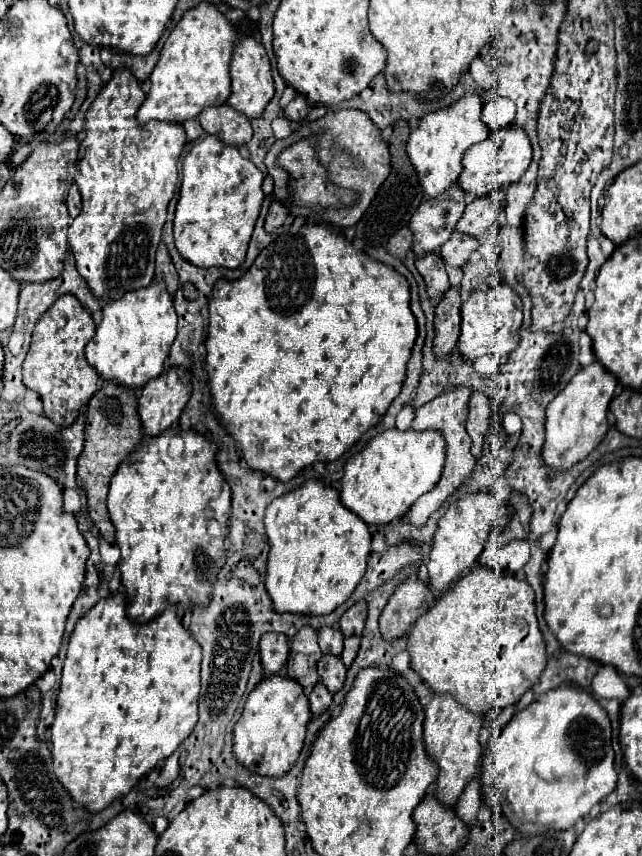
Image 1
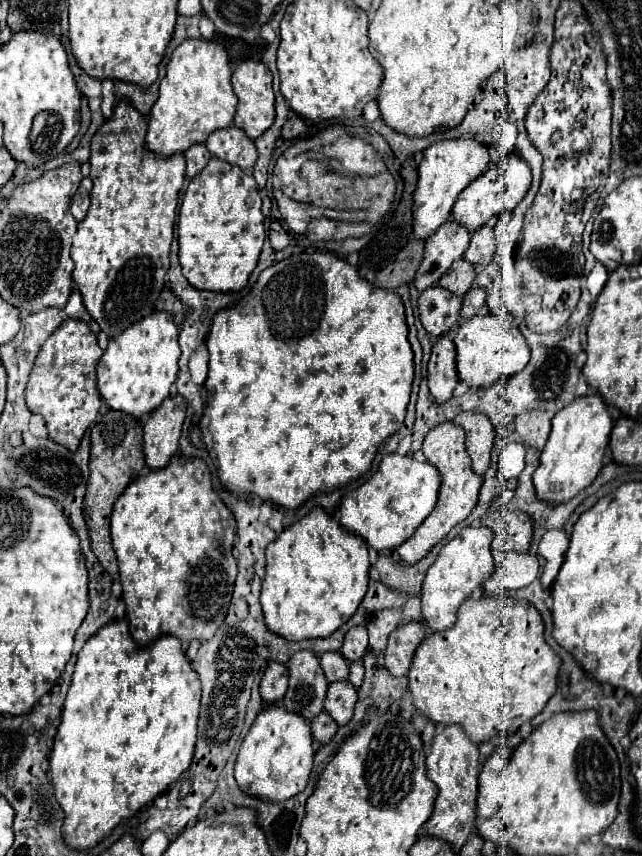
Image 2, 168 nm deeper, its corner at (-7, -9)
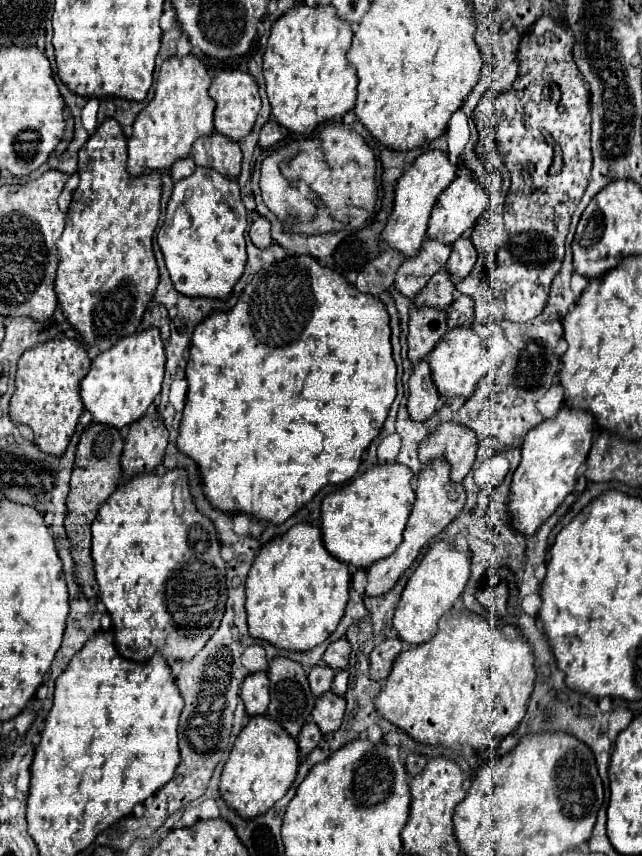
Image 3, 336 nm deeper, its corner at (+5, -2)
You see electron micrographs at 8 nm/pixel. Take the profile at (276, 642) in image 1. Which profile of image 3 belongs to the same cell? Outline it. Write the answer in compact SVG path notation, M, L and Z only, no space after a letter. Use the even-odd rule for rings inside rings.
M254 672L250 674L244 684L242 684L242 700L244 700L244 706L246 706L246 712L248 716L262 716L266 714L268 710L268 676L266 672Z

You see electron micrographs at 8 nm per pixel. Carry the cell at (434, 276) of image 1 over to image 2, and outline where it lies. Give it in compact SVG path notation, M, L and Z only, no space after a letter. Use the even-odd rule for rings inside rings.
M432 285L428 291L422 291L418 299L420 321L432 339L448 333L454 327L460 305L462 299L458 295L452 295L448 289L440 289L440 285Z

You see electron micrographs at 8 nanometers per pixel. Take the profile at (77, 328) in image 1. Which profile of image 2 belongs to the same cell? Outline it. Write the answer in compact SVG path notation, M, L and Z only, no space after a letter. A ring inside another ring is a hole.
M66 319L42 345L30 381L26 387L26 403L32 413L44 417L48 433L56 443L76 451L84 431L98 419L102 405L96 391L96 363L102 357L96 335L84 321Z

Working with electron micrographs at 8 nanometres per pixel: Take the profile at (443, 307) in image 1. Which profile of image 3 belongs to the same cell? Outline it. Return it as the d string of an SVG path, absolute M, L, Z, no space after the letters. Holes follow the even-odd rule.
M420 362L410 376L410 396L408 396L408 416L416 422L428 420L438 408L438 392L432 382L428 362Z

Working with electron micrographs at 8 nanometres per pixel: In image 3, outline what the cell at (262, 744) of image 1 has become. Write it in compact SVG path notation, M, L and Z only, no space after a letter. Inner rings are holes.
M254 716L238 734L220 776L220 794L244 820L262 816L286 796L298 770L298 744L268 716Z

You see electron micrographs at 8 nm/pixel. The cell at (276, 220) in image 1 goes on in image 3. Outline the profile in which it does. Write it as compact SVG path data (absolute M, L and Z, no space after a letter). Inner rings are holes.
M256 218L250 226L250 240L254 242L254 246L258 248L268 248L272 244L272 236L270 236L270 222L266 218Z

